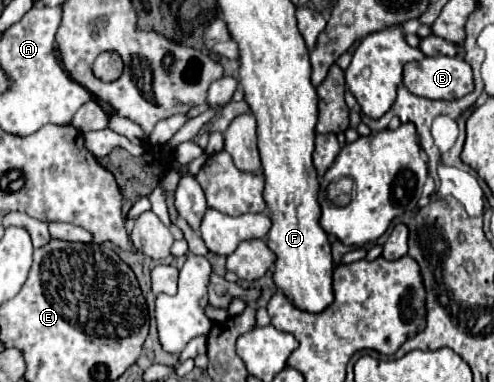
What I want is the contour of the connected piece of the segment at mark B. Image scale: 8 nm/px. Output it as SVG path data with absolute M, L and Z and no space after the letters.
M433 56L423 58L421 62L407 62L403 68L403 84L415 96L431 100L457 100L473 90L473 72L471 66L459 56Z

